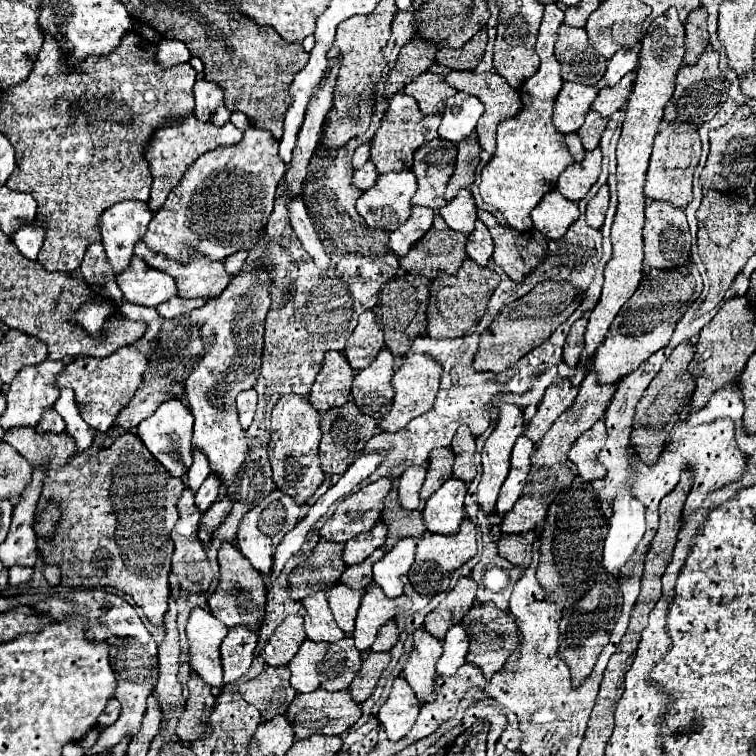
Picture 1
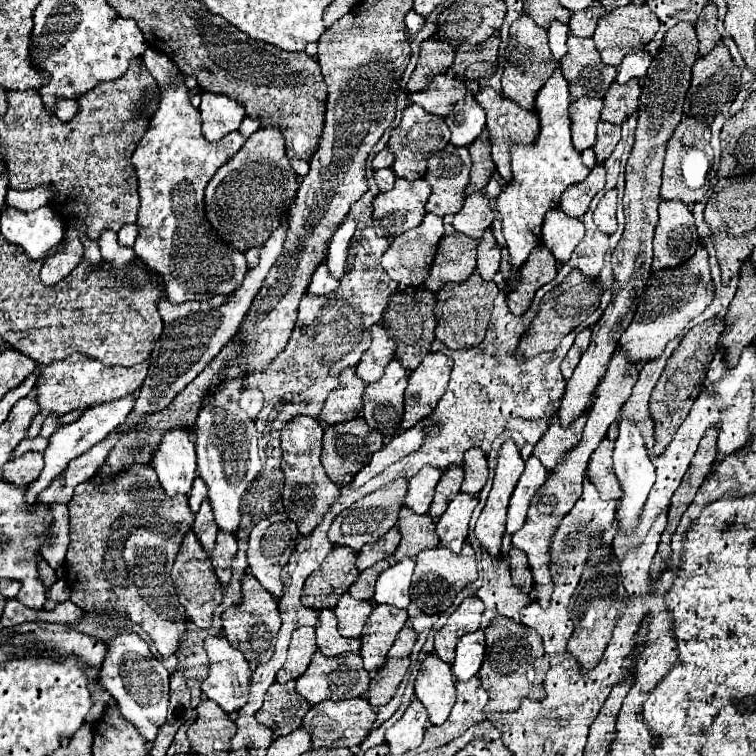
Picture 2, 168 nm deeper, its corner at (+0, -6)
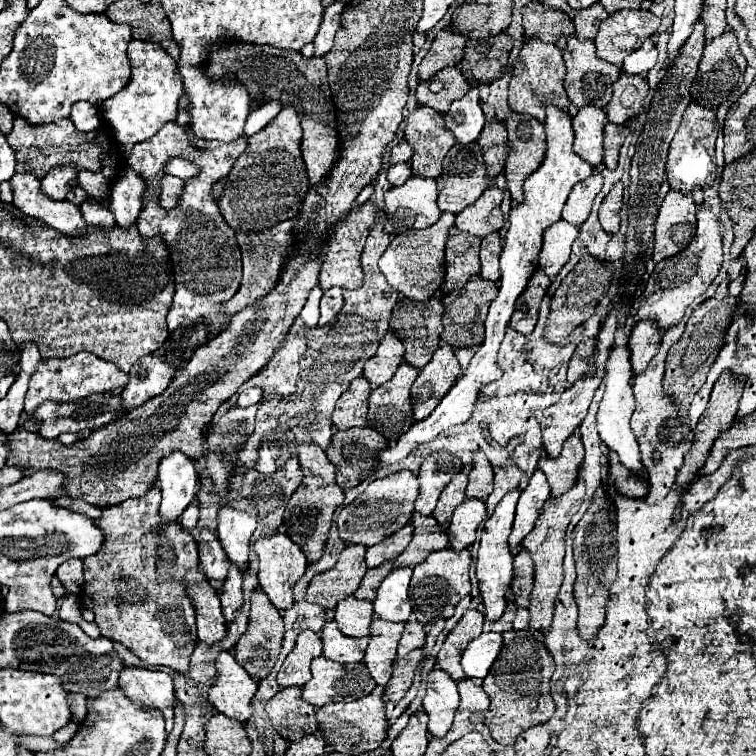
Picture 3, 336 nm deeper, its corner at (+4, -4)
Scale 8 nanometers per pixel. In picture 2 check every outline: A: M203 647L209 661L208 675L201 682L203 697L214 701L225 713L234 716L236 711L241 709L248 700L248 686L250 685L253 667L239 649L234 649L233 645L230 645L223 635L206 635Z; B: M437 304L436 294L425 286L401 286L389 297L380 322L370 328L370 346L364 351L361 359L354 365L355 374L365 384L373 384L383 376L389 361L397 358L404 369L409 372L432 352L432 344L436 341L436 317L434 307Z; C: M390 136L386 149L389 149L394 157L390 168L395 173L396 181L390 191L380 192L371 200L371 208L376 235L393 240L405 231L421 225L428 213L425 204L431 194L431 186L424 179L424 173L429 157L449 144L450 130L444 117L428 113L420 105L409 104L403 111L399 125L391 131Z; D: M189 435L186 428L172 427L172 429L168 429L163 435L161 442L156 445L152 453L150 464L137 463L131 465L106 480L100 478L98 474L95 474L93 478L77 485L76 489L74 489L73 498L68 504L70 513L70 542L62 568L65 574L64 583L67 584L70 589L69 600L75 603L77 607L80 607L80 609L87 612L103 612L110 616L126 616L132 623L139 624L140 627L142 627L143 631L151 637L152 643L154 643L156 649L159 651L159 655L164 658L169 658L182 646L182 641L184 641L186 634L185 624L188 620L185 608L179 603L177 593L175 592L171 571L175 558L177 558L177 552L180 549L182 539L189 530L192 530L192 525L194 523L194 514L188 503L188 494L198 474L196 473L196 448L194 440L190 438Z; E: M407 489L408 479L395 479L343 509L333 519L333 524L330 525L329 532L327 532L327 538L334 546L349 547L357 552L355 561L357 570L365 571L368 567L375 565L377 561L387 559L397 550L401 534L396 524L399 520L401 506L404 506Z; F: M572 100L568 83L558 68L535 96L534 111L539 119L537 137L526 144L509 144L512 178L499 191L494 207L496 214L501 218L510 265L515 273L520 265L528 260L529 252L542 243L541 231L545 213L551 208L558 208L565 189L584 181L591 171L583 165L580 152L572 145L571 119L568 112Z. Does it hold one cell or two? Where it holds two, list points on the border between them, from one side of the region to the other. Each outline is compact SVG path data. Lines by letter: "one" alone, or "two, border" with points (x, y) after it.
A: one
B: two, border (379, 323), (393, 339), (395, 357)
C: two, border (396, 178), (410, 179), (423, 178)
D: two, border (150, 463), (161, 488), (167, 495), (178, 492), (187, 495)
E: two, border (395, 526), (389, 528), (376, 540), (365, 544), (357, 552)
F: one

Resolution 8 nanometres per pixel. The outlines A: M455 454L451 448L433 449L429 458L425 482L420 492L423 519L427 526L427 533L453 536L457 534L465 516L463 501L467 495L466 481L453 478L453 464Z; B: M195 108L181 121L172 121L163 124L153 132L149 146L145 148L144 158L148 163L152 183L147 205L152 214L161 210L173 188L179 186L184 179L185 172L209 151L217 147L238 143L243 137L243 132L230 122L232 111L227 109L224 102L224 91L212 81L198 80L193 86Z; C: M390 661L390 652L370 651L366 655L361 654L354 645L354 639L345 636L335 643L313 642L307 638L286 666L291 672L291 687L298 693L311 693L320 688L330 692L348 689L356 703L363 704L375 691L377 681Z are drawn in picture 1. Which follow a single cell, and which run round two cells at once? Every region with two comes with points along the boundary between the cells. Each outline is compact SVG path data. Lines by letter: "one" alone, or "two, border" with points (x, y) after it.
A: two, border (452, 478), (449, 478), (422, 505), (422, 509)
B: two, border (194, 112), (200, 120), (214, 125), (221, 125), (226, 121), (229, 122)
C: two, border (363, 655), (360, 669), (348, 688)

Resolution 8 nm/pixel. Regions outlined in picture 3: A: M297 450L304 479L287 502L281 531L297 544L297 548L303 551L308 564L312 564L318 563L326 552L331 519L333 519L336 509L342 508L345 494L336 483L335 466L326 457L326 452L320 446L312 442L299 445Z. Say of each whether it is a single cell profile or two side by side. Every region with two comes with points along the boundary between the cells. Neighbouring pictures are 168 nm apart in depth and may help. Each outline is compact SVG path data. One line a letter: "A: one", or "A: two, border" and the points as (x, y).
A: one

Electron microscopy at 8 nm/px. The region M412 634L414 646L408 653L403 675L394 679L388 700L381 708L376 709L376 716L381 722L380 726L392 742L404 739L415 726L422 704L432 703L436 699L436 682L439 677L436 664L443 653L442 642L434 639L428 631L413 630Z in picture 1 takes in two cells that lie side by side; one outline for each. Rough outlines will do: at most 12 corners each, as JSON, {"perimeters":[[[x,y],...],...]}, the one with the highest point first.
{"perimeters":[[[413,630],[403,676],[421,704],[436,699],[442,642]],[[404,676],[376,716],[388,739],[404,739],[422,704]]]}

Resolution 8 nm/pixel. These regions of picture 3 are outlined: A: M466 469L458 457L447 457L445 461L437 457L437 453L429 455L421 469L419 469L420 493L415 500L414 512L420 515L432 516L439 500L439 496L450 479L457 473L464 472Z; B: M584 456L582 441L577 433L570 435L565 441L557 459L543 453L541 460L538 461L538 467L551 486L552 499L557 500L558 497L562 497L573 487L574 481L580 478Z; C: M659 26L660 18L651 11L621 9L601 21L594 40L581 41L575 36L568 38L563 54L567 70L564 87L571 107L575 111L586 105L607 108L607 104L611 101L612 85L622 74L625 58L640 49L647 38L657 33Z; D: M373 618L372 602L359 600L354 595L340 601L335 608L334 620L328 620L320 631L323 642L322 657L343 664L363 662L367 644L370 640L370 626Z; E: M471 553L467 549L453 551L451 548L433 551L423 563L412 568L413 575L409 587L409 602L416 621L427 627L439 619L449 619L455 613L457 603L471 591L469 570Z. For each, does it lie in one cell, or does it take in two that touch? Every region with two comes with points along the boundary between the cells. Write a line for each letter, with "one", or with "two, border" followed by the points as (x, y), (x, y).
A: one
B: one
C: two, border (594, 40), (595, 53), (621, 68)
D: two, border (334, 619), (336, 626), (348, 636), (369, 636)
E: one

